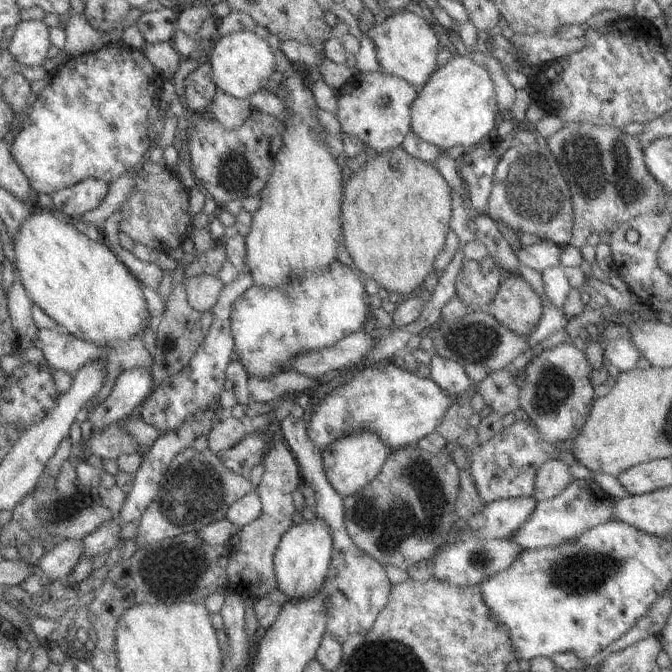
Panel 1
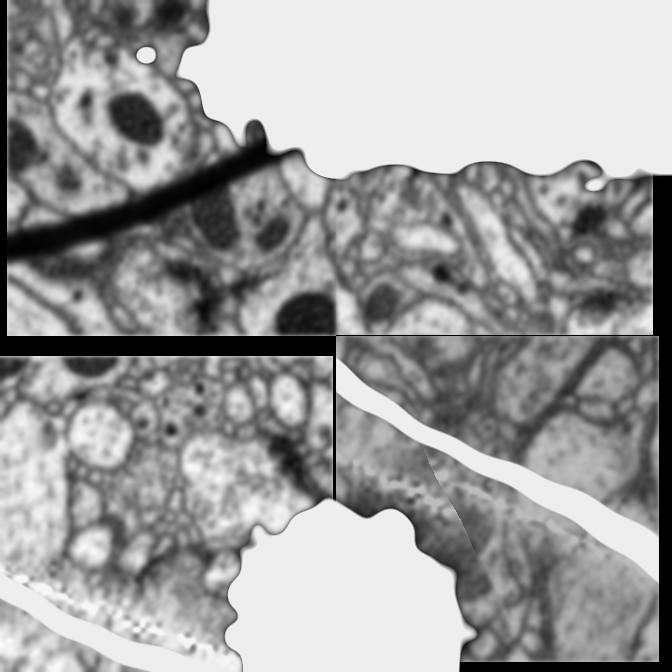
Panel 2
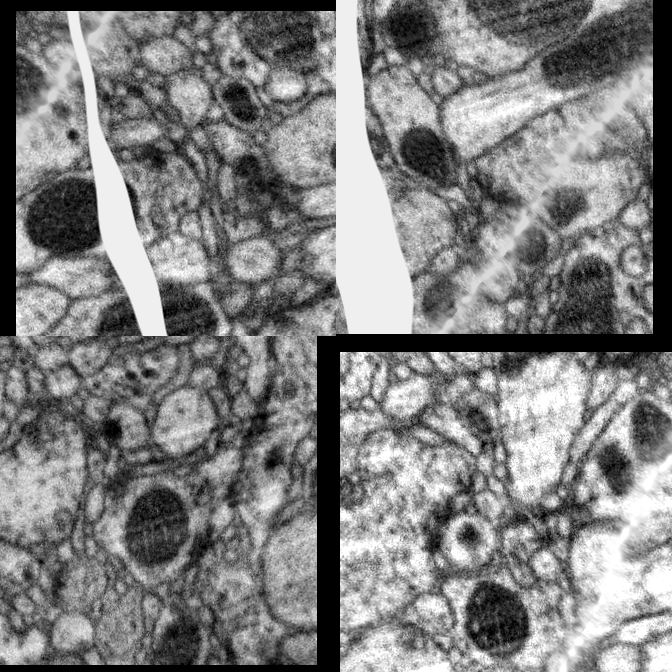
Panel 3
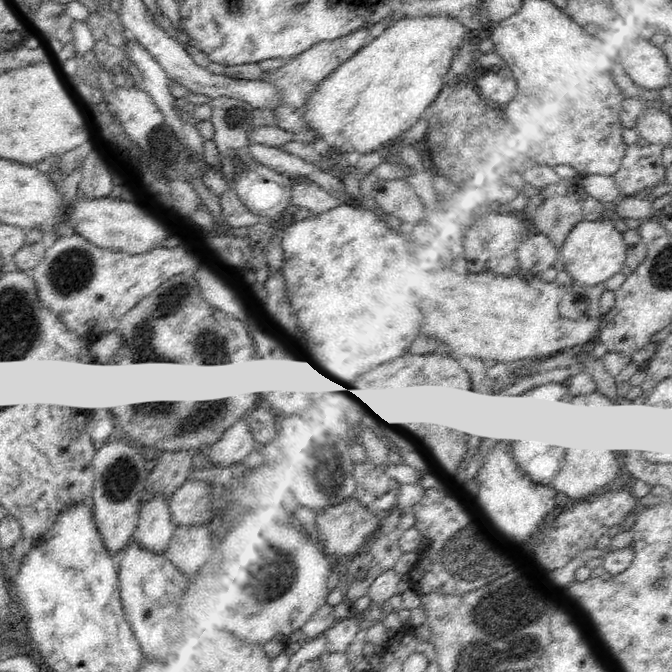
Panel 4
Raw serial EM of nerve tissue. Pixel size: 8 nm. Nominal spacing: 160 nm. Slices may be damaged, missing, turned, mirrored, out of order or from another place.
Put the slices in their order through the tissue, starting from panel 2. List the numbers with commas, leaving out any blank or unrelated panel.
2, 4, 1, 3

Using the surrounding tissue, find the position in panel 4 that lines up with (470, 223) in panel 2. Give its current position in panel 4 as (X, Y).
(121, 113)

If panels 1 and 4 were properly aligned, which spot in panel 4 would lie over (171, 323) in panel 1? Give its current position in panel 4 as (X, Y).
(360, 155)

